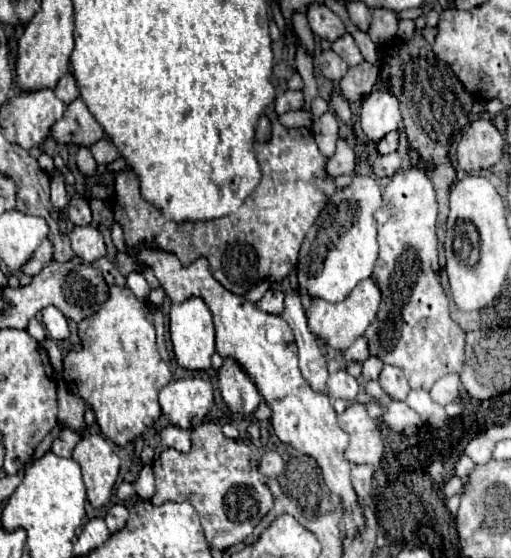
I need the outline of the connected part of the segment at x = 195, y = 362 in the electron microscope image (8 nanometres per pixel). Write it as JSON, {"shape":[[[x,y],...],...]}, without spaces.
{"shape":[[[188,297],[186,301],[172,305],[170,309],[170,337],[174,345],[174,355],[184,369],[208,369],[214,347],[214,323],[208,305],[200,297]]]}

